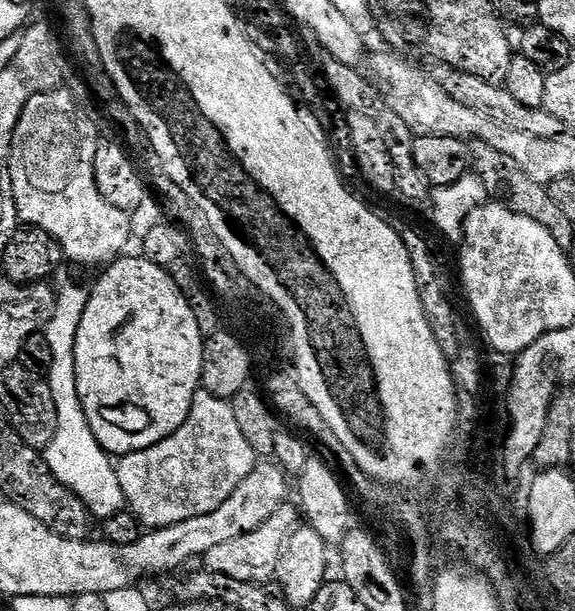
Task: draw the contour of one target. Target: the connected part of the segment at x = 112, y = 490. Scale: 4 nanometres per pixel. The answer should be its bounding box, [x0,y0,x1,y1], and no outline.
[44,286,126,520]

